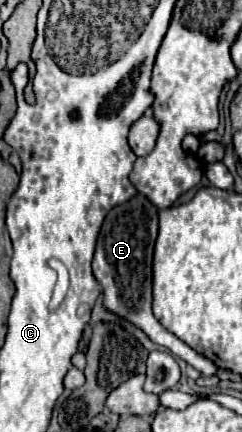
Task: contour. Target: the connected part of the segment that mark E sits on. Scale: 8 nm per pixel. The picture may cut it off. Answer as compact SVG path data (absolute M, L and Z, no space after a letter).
M137 195L131 201L117 205L115 209L109 211L101 227L95 257L93 257L93 275L103 287L103 307L123 319L129 319L129 323L141 329L153 343L167 347L173 355L179 355L189 365L199 369L201 375L215 375L217 367L209 359L201 357L197 351L187 347L177 335L161 327L161 323L151 313L151 295L153 295L151 263L153 263L155 239L157 239L157 209L147 197Z

